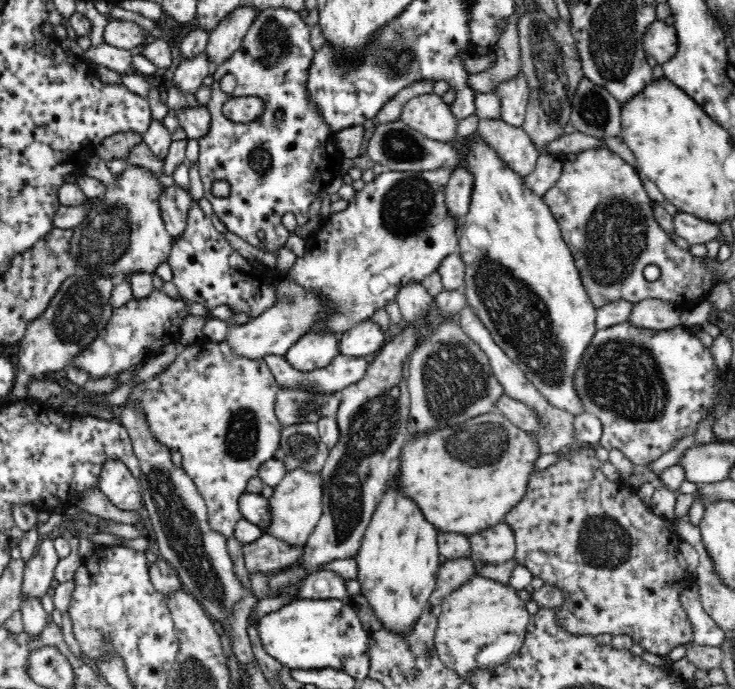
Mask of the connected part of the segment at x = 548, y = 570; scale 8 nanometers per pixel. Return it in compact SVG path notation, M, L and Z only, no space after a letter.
M574 449L567 457L560 458L547 468L532 473L528 478L526 495L518 504L503 518L503 522L510 526L516 541L514 561L516 564L526 567L532 576L542 578L544 584L552 585L562 590L564 602L555 607L558 625L577 637L586 635L598 636L599 634L610 634L612 636L630 636L633 644L638 644L648 652L667 656L668 653L678 645L684 645L693 640L692 625L690 619L680 602L680 594L684 592L690 579L690 573L679 565L677 548L680 543L679 535L673 533L673 525L670 520L658 516L651 507L644 505L638 494L630 484L620 481L611 481L602 472L602 463L596 457L594 449Z

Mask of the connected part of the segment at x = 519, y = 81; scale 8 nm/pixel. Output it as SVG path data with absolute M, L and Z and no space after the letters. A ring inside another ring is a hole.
M521 62L518 74L494 84L490 92L500 99L500 119L510 126L522 127L529 105L530 89L528 79L521 70Z

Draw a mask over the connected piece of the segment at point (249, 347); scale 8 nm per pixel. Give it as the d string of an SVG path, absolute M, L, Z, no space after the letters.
M282 270L269 271L273 276L273 282L276 283L279 296L287 296L287 300L278 301L273 304L268 310L248 322L232 326L228 330L226 342L232 348L235 354L241 358L250 360L262 360L266 356L283 356L296 343L302 339L302 336L308 332L308 328L324 318L324 309L320 307L320 303L314 299L312 292L307 292L302 286L296 282L289 280L286 272Z

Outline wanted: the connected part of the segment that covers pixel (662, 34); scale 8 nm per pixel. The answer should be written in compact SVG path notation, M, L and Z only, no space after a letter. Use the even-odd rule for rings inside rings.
M656 20L644 30L642 44L646 56L653 56L660 65L668 62L678 48L676 29L664 21Z

